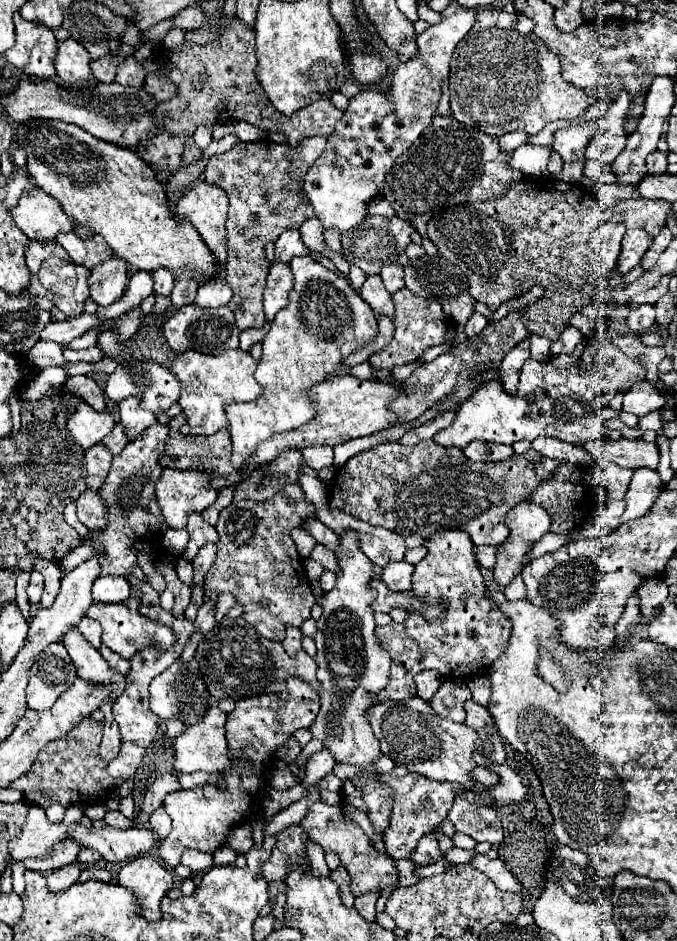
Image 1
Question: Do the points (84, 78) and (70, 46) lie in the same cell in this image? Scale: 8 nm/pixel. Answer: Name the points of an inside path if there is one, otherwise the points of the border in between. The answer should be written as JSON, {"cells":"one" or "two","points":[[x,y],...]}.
{"cells":"one","points":[[79,61]]}

